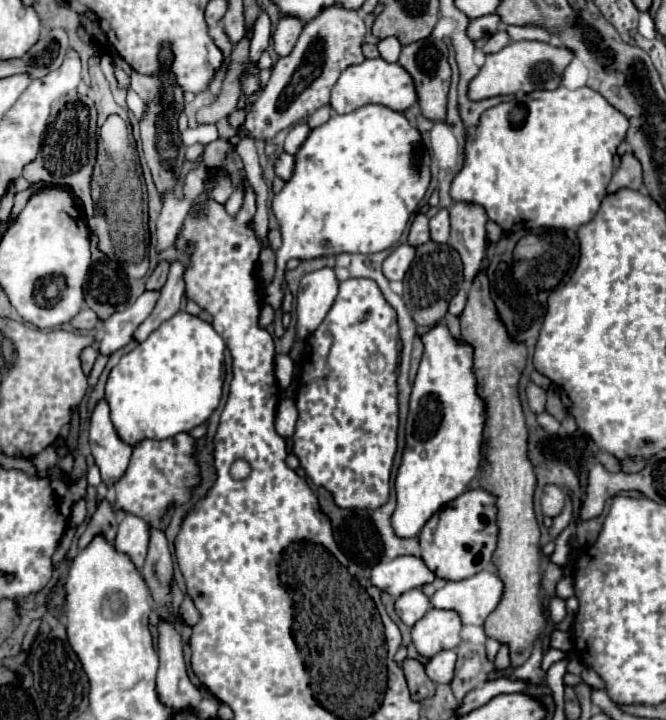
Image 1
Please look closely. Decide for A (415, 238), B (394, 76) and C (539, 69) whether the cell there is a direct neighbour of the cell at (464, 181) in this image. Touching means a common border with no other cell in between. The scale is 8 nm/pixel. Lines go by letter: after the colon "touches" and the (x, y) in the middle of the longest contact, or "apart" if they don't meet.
A: apart
B: apart
C: touches (535, 89)

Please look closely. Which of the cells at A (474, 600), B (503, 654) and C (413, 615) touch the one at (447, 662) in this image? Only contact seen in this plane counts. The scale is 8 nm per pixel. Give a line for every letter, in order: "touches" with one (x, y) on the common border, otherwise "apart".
A: apart
B: apart
C: apart

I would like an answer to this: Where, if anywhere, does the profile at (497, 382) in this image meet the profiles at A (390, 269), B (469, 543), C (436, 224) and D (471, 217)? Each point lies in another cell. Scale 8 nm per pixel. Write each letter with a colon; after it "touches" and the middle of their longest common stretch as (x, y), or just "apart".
A: apart
B: touches (497, 519)
C: apart
D: touches (478, 269)

